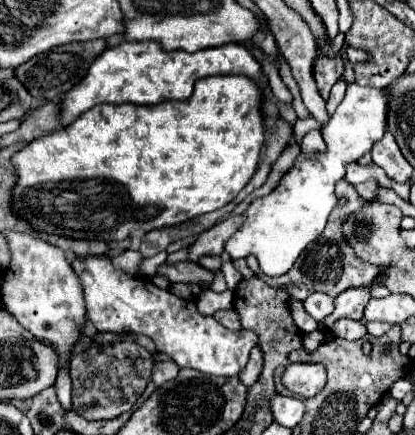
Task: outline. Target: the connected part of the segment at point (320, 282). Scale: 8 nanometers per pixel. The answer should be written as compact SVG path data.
M341 179L337 183L337 205L333 207L331 215L329 215L329 223L323 231L323 235L307 245L307 249L303 251L303 255L299 255L299 259L295 261L295 265L291 267L291 271L283 277L263 277L263 281L271 287L279 287L285 289L291 297L297 297L299 301L307 299L311 293L327 293L331 297L337 297L341 291L345 291L347 287L363 287L363 285L371 285L371 281L377 277L379 267L371 267L369 263L359 261L359 257L355 257L355 253L351 251L351 247L347 247L343 235L341 235L341 223L347 215L351 215L351 211L359 209L365 201L357 195L357 191L353 189L353 185L349 185L345 179Z

